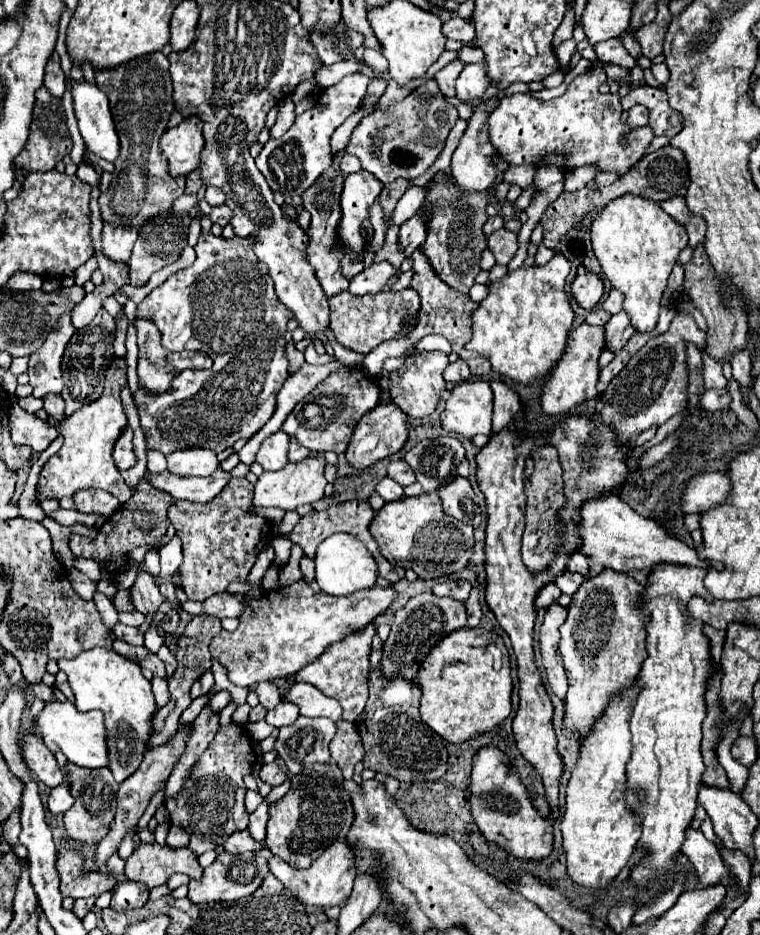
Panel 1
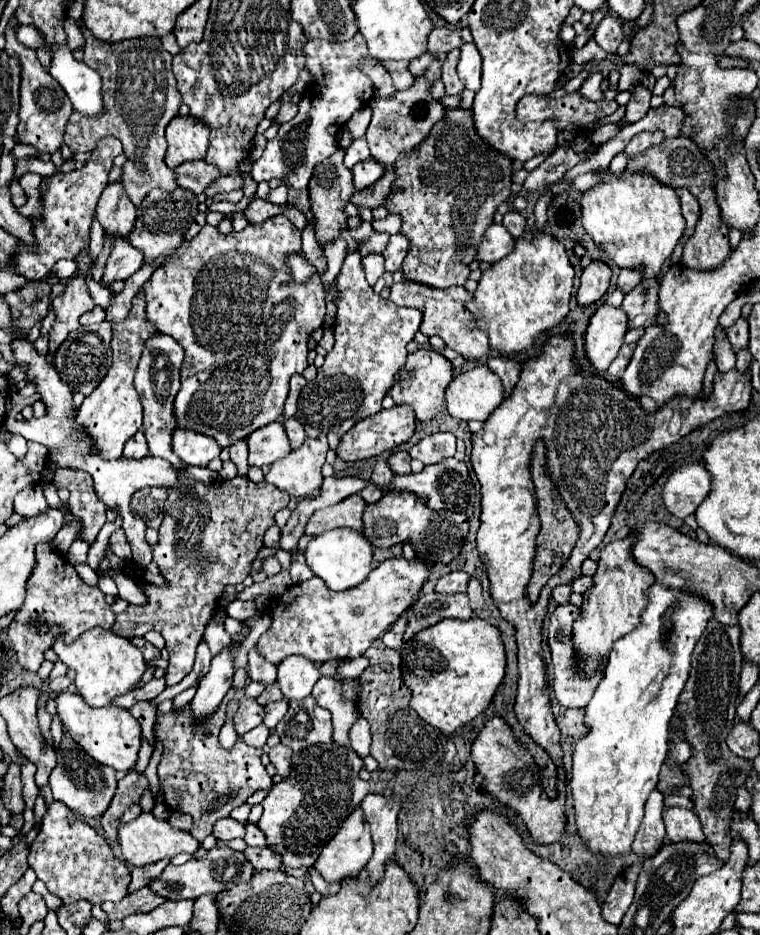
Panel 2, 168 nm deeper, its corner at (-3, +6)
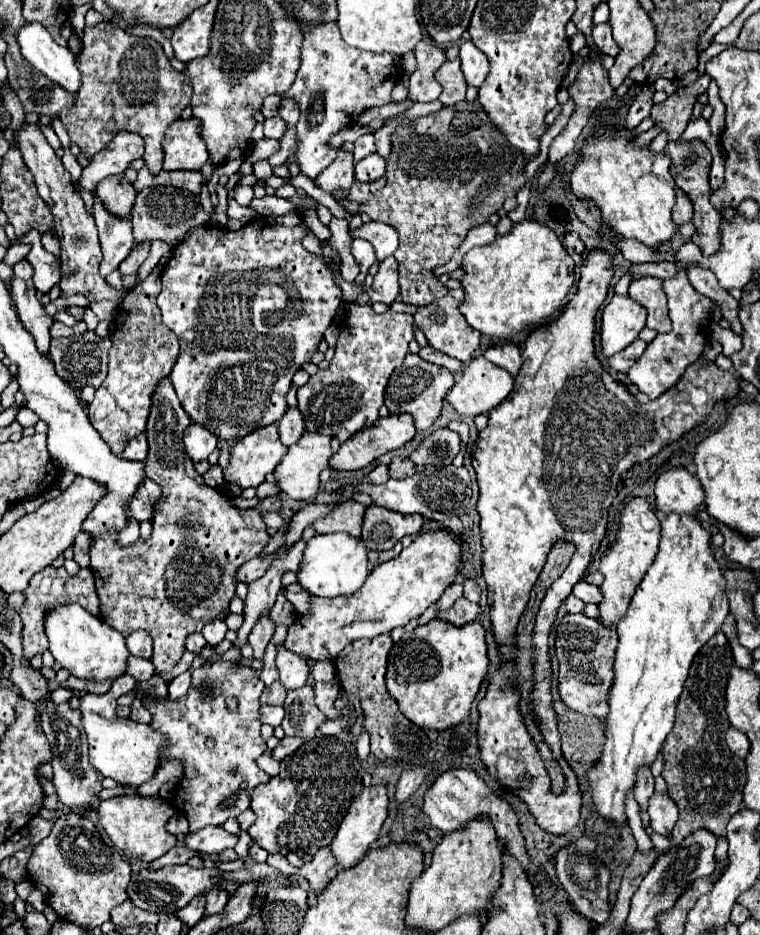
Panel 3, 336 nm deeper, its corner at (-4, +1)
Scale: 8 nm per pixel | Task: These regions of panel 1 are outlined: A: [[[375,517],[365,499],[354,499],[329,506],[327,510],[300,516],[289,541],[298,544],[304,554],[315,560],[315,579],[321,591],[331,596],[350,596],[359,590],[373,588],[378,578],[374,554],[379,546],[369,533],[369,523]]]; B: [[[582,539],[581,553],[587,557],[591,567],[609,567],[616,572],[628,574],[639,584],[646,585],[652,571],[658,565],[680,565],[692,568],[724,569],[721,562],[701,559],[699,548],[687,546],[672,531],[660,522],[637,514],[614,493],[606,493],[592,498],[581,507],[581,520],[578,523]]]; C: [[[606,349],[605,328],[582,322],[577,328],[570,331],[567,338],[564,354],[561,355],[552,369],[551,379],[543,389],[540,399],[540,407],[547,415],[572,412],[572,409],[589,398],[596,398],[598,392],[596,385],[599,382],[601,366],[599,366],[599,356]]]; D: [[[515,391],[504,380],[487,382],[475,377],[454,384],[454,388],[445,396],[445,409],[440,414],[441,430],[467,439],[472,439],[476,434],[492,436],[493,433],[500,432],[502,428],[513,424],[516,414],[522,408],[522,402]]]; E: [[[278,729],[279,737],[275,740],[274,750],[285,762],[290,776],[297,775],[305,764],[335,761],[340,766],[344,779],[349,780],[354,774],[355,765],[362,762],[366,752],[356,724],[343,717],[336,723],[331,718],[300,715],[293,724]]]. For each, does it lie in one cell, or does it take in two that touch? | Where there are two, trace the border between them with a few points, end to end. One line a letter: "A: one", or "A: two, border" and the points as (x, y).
A: two, border (373, 555), (356, 537), (345, 531), (339, 531), (329, 535), (316, 548), (314, 557)
B: one
C: one
D: two, border (490, 382), (492, 394), (491, 430), (493, 432)
E: two, border (336, 723), (335, 733), (329, 743), (329, 753), (332, 760)

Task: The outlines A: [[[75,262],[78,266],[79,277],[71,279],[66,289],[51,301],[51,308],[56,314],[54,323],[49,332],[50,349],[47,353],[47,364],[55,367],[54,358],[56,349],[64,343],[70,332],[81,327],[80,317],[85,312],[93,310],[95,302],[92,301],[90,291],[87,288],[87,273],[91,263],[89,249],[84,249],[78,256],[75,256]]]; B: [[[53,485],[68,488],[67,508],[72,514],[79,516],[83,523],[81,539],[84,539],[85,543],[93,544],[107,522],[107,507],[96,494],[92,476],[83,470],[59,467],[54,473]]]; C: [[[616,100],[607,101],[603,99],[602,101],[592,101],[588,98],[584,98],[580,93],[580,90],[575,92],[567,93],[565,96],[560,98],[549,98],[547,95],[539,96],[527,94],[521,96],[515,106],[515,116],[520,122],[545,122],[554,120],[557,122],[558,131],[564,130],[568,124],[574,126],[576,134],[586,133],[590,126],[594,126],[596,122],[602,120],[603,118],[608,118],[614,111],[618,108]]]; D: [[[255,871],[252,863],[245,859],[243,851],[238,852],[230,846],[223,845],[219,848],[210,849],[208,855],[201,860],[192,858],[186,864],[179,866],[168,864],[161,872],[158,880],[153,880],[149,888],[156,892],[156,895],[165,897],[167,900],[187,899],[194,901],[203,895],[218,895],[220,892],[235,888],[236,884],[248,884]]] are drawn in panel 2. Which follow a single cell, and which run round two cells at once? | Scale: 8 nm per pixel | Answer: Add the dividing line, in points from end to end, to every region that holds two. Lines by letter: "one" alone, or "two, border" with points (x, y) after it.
A: one
B: one
C: one
D: one

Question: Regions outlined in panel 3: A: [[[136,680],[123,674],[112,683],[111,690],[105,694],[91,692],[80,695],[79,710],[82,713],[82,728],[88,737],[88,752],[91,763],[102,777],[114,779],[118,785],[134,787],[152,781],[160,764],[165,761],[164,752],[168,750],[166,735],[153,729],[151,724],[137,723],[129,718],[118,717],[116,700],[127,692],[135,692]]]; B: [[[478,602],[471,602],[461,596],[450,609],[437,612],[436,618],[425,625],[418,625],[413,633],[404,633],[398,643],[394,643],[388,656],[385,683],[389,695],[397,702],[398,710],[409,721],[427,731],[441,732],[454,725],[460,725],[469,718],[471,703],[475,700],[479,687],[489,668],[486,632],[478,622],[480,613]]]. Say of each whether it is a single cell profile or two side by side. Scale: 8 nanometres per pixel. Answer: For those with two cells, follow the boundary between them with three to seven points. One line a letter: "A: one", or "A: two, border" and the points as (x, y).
A: one
B: two, border (436, 618), (447, 620), (457, 626), (477, 620)

